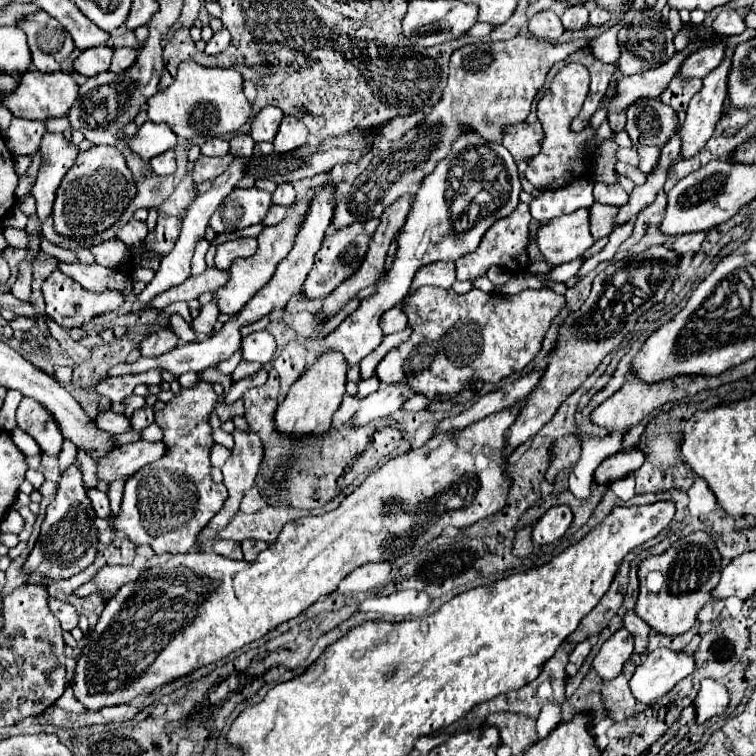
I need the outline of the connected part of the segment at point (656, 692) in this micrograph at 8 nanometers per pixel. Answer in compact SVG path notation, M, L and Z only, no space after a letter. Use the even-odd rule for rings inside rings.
M656 649L634 671L630 689L642 703L654 703L660 695L666 695L680 679L696 669L694 655L686 655L674 649Z

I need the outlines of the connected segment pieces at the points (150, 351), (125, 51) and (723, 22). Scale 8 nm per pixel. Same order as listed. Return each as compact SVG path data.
M160 327L140 343L140 351L144 357L156 357L174 349L176 345L178 345L178 335L170 327Z
M120 47L120 49L116 49L116 51L114 51L114 57L112 57L110 71L112 71L112 73L122 73L122 71L126 71L126 69L134 63L136 55L138 55L138 51L132 49L132 47Z
M722 11L712 21L712 29L716 33L722 33L722 35L730 37L730 35L740 35L746 29L746 25L744 25L744 17L738 11Z

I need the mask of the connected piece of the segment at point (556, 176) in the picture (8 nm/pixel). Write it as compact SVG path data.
M570 63L556 73L550 89L538 101L538 119L544 129L544 141L542 141L542 151L538 153L538 157L530 159L528 169L524 173L534 187L548 185L552 189L558 189L574 181L572 177L580 177L582 173L588 173L588 161L584 159L584 149L586 149L586 141L593 137L595 132L590 126L578 133L570 131L572 119L578 115L580 103L586 99L588 85L590 85L590 75L586 67L578 63Z

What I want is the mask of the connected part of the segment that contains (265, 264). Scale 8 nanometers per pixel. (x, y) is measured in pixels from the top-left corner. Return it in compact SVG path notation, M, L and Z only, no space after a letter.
M310 189L302 201L296 201L292 207L288 207L288 215L284 217L284 221L280 221L280 225L264 227L264 231L258 235L258 251L252 257L236 259L232 263L232 267L228 269L230 277L228 277L226 285L222 285L222 289L216 291L220 313L236 315L246 305L246 301L270 281L278 261L282 261L282 257L286 257L286 253L290 251L290 245L294 241L294 233L298 233L298 221L302 221L302 213L306 213L306 201L310 201L312 195L314 195L314 189Z

